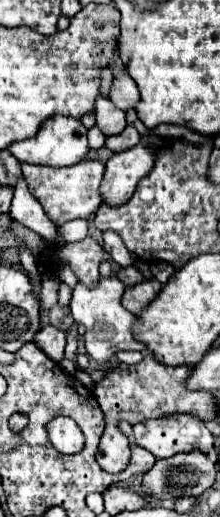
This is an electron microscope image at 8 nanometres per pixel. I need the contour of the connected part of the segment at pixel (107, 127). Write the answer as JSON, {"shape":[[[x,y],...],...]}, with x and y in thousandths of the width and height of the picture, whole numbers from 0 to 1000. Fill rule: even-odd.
{"shape":[[[450,178],[450,190],[432,197],[432,224],[441,224],[441,244],[477,263],[514,263],[559,255],[568,240],[568,217],[523,209],[495,190],[468,190]]]}

